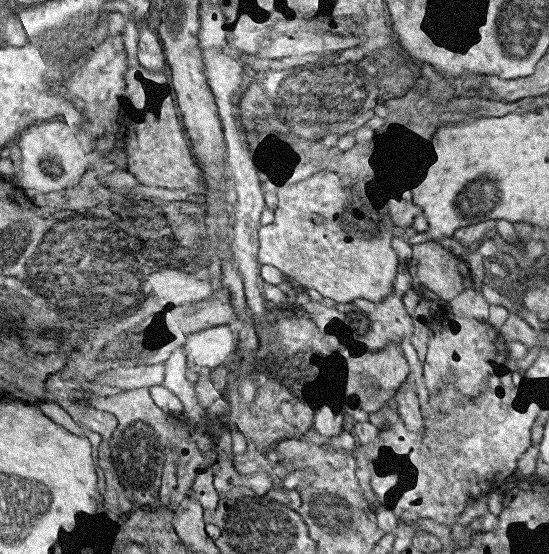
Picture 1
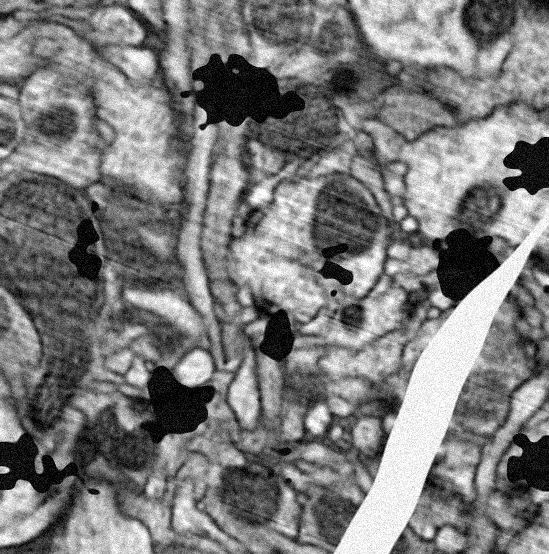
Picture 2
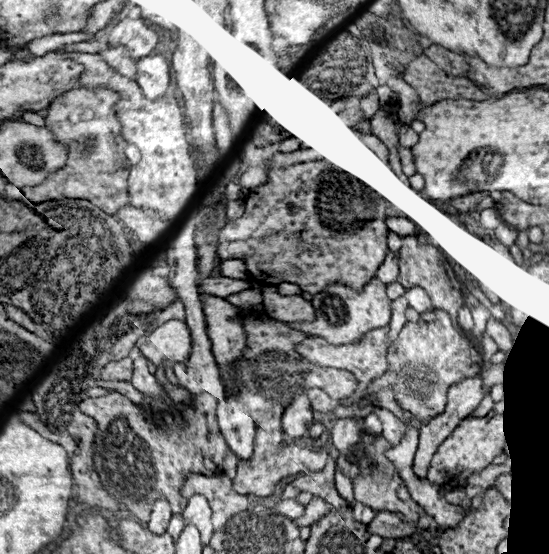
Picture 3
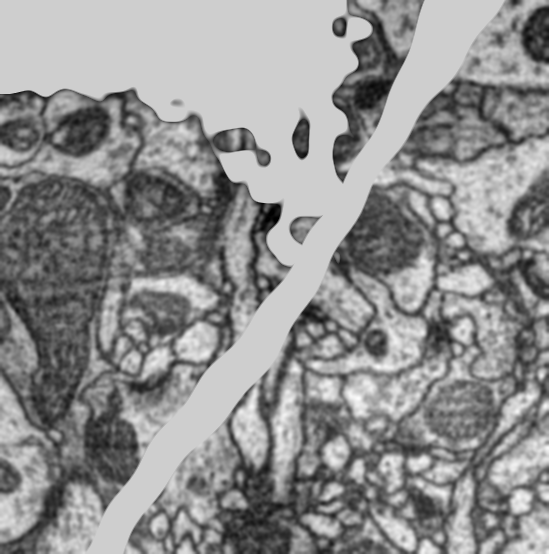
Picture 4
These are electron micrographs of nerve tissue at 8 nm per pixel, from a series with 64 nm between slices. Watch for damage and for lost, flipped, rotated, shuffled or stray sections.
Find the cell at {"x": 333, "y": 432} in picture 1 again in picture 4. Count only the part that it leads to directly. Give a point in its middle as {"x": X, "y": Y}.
{"x": 337, "y": 453}

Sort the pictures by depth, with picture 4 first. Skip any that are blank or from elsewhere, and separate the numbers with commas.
4, 2, 3, 1

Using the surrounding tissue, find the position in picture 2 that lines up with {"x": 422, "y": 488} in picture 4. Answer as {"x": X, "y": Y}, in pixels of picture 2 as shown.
{"x": 441, "y": 476}

